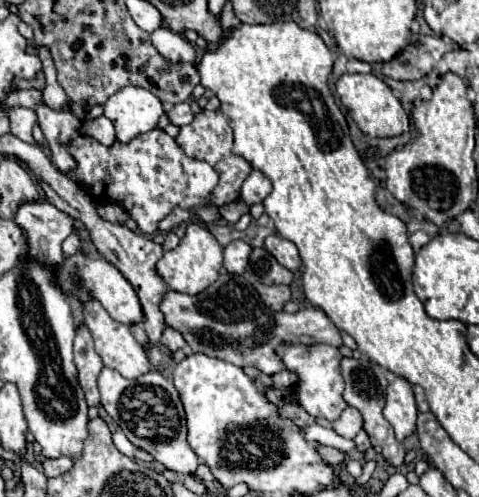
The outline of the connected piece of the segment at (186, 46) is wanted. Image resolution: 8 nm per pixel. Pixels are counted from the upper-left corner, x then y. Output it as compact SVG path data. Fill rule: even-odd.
M160 27L152 33L152 43L158 53L170 63L196 63L196 49L180 33L174 33L166 27Z

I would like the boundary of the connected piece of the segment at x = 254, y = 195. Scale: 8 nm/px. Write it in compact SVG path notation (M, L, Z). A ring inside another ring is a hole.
M254 169L254 171L246 177L246 181L242 183L242 201L248 203L248 205L262 203L270 191L272 191L270 179L268 179L262 171Z

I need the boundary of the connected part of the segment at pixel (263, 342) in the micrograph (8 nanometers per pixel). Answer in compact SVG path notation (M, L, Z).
M224 273L198 297L168 291L160 303L160 309L164 313L166 325L178 329L194 353L204 353L238 367L252 365L266 375L284 371L284 363L280 355L276 355L276 347L280 343L330 343L334 347L342 345L338 329L322 309L304 307L296 313L276 313L262 303L260 295L244 275Z

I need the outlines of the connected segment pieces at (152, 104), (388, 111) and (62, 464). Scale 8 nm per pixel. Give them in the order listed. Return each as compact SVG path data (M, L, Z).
M134 85L122 87L104 105L104 115L112 121L116 137L122 143L132 141L136 135L152 131L158 125L162 113L162 101L148 89Z
M372 73L370 75L342 75L336 81L336 93L362 133L370 137L394 137L394 135L402 135L404 131L408 131L406 111L402 109L392 89L376 75Z
M60 457L60 459L46 459L44 461L44 475L46 477L62 477L64 473L68 473L72 469L72 459L68 457Z

